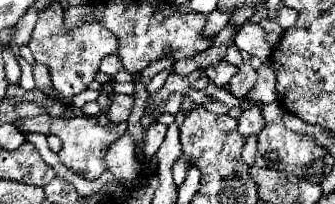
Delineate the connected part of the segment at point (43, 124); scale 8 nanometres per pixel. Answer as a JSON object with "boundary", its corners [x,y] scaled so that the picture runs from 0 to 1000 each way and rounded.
{"boundary":[[[107,569],[107,578],[78,578],[78,588],[60,588],[66,627],[78,647],[125,647],[125,657],[167,657],[179,686],[185,686],[185,735],[179,735],[179,784],[191,814],[215,824],[221,843],[233,843],[239,863],[251,863],[257,882],[287,882],[310,833],[316,814],[304,804],[304,775],[322,735],[322,716],[334,696],[346,696],[358,676],[358,657],[376,637],[376,598],[364,608],[322,608],[322,618],[304,618],[293,608],[287,578],[275,569],[209,569],[209,578],[155,578],[155,569]]]}

